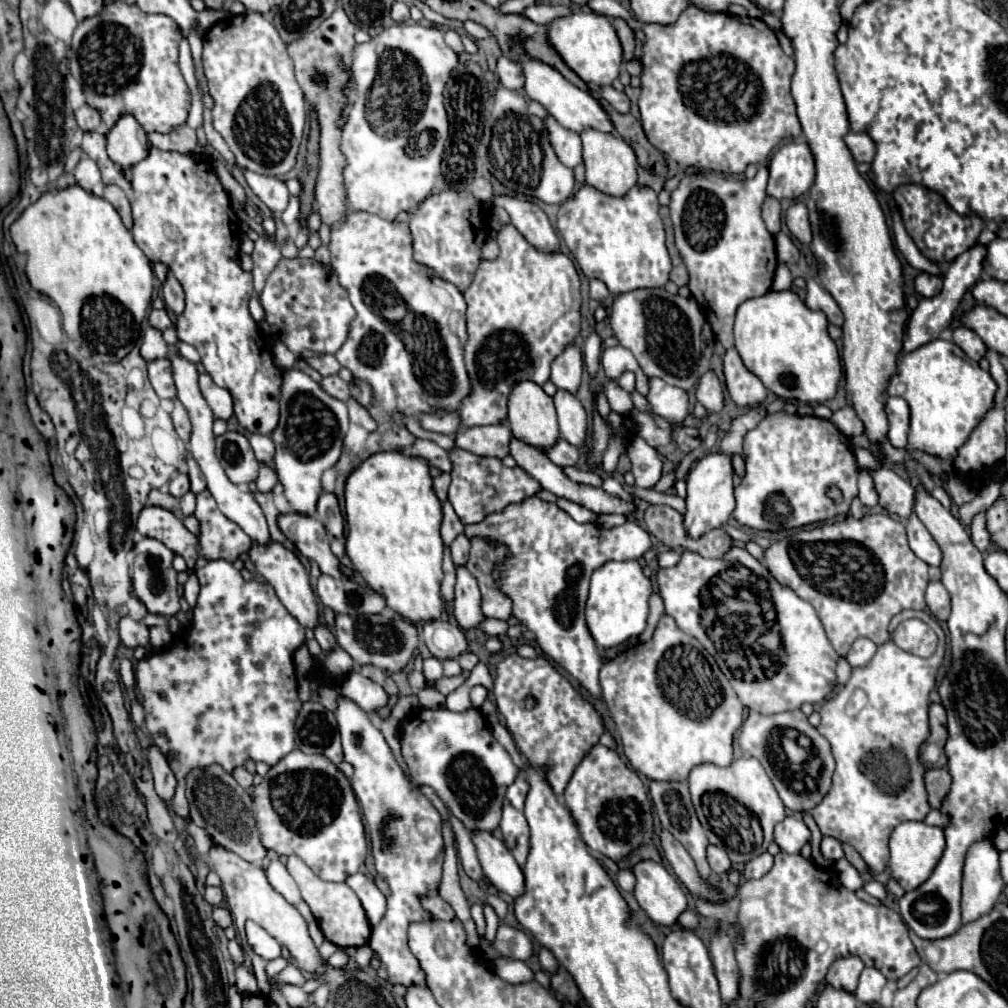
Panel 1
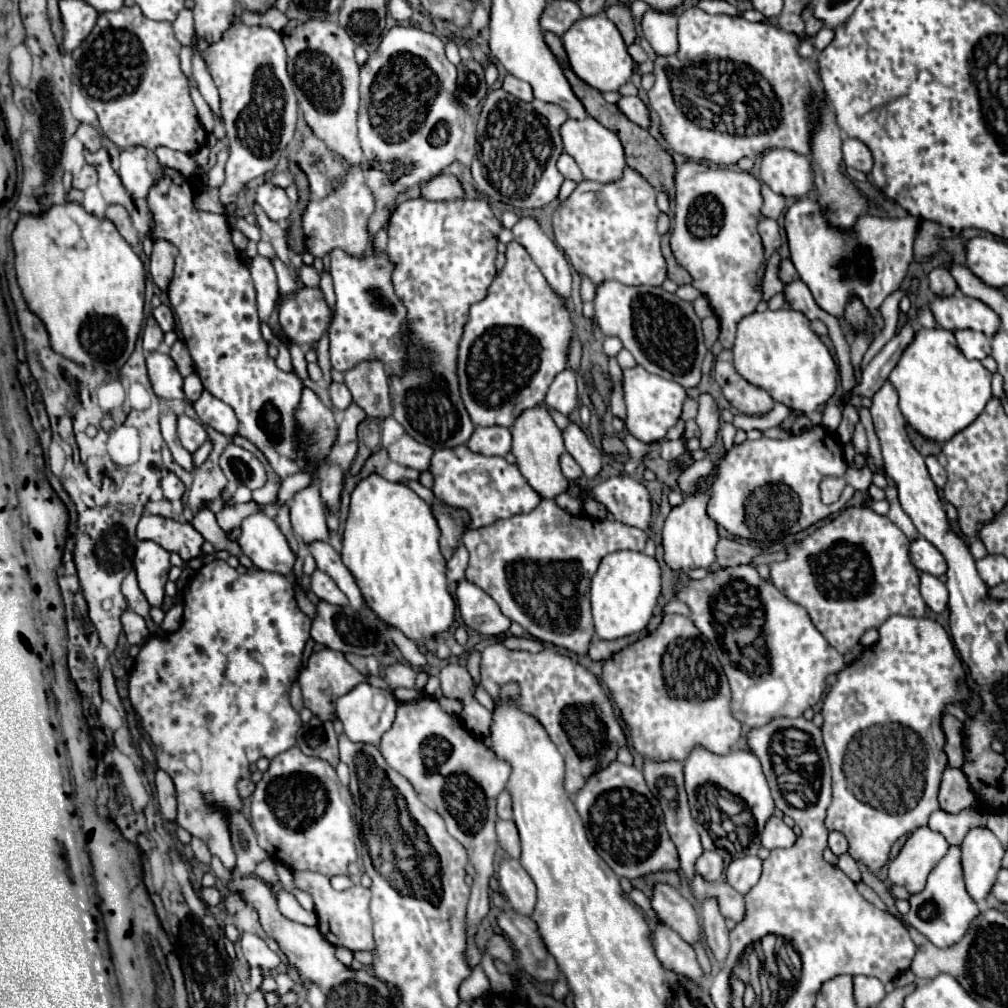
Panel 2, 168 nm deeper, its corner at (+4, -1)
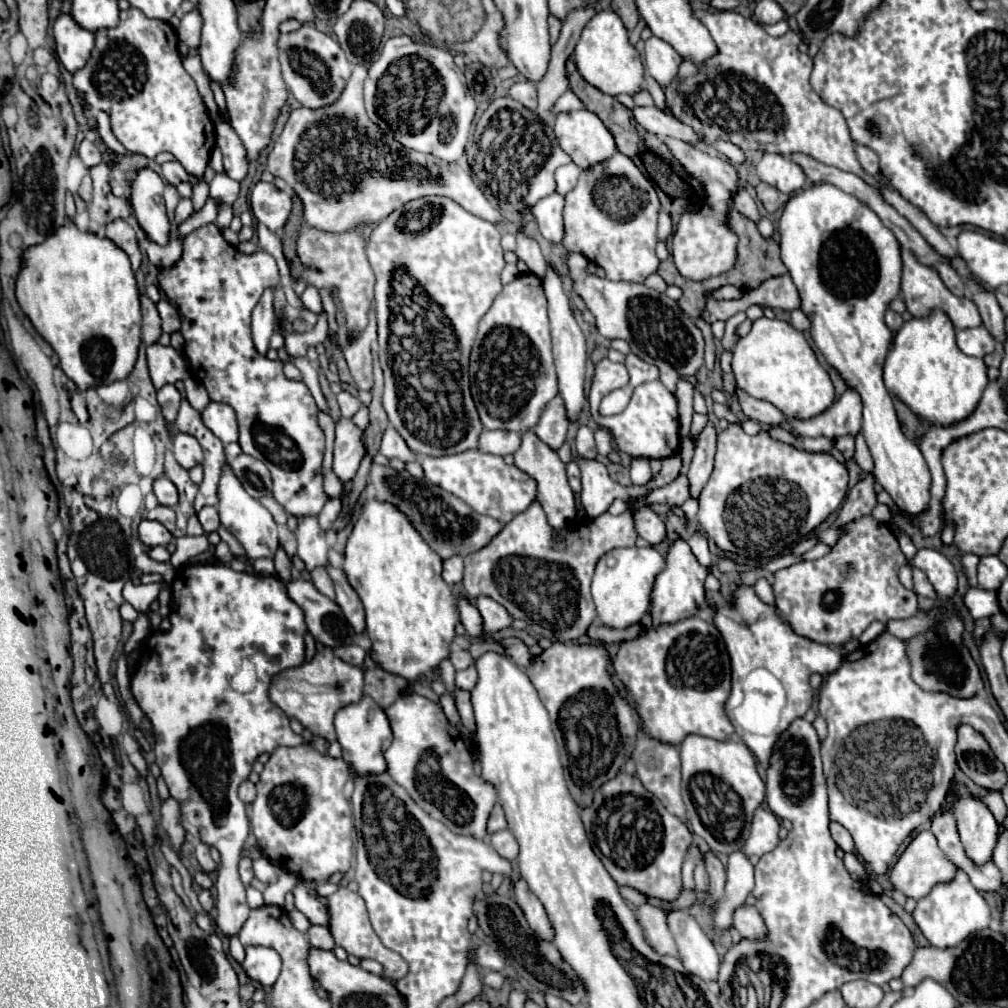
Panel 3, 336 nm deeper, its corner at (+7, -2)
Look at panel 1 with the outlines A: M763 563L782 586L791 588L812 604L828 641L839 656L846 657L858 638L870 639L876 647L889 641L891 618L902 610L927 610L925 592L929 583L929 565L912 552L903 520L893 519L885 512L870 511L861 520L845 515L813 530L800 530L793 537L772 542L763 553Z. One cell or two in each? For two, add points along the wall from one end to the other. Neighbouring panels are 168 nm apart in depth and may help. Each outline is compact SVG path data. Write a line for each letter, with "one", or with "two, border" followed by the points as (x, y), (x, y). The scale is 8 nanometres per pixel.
A: one

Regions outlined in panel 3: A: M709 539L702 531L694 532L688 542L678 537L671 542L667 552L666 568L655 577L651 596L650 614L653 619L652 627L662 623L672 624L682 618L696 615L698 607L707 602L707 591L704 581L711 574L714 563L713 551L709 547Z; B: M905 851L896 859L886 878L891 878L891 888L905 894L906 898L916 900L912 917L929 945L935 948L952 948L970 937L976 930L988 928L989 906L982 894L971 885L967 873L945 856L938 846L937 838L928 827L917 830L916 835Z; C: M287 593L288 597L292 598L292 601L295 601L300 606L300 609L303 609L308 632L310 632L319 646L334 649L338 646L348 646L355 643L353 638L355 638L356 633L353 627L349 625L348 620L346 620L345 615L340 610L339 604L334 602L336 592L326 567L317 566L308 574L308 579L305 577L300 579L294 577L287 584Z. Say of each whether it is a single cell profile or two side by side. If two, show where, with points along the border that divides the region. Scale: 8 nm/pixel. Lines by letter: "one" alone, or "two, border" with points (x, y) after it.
A: two, border (687, 542), (696, 559), (709, 573)
B: two, border (958, 869), (948, 881), (937, 883), (916, 901)
C: two, border (307, 579), (320, 593), (333, 600)

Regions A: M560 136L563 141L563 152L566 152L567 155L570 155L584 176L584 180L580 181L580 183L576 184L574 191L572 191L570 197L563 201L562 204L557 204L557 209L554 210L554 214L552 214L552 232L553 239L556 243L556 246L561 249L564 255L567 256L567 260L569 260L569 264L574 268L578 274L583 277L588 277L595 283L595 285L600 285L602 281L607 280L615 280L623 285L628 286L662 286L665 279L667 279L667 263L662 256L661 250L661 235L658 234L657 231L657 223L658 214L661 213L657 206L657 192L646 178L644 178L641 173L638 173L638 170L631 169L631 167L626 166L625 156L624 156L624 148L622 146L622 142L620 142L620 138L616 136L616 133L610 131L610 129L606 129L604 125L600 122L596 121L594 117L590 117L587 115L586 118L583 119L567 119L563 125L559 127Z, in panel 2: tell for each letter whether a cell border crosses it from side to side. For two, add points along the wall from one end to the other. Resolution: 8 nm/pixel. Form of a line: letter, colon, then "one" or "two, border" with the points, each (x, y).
A: two, border (626, 166), (621, 175), (615, 180), (601, 182), (584, 179)

